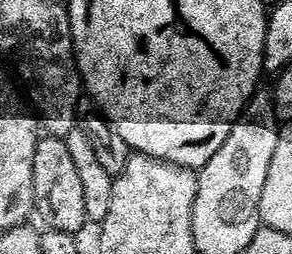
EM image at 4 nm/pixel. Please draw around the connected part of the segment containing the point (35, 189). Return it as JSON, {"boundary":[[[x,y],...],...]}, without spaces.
{"boundary":[[[42,136],[35,141],[32,156],[32,192],[34,210],[46,221],[45,225],[49,229],[77,235],[78,229],[87,225],[84,191],[64,138]]]}

